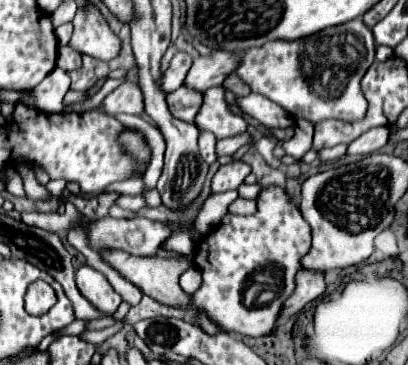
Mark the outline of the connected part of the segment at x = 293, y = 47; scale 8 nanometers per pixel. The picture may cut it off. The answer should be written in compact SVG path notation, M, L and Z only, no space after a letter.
M355 18L351 22L321 30L317 34L311 34L301 40L285 42L285 40L273 40L263 44L263 48L251 48L245 52L243 62L235 70L253 92L267 96L269 100L283 106L293 118L307 118L313 124L325 118L337 118L337 120L361 120L367 112L367 100L361 92L361 78L367 72L367 68L375 60L375 42L373 32L363 24L361 18Z

